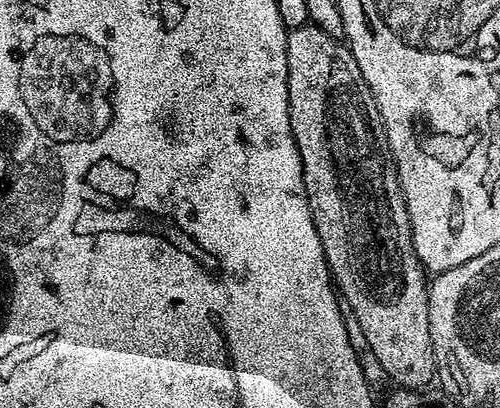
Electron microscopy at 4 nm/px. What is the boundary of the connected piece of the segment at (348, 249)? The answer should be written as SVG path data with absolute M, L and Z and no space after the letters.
M311 23L289 32L287 86L291 130L303 162L305 193L325 260L329 264L329 275L340 297L354 310L372 353L379 358L390 381L398 388L424 389L432 385L429 383L434 383L437 371L429 325L430 281L415 254L411 222L399 186L397 166L389 152L385 123L375 98L349 47L327 34L327 30Z

